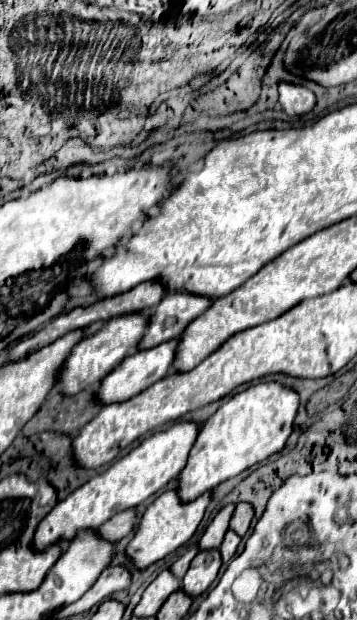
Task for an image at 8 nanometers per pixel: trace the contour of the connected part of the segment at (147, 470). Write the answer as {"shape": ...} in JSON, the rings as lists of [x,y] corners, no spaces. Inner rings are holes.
{"shape":[[[176,422],[168,430],[156,432],[142,440],[140,446],[136,446],[124,458],[116,460],[108,470],[90,478],[86,484],[70,492],[62,502],[58,502],[40,522],[34,536],[34,546],[38,550],[44,550],[46,546],[52,546],[62,538],[72,540],[78,530],[98,528],[114,514],[142,504],[148,496],[164,488],[170,480],[176,478],[176,474],[180,474],[184,462],[188,462],[188,450],[192,448],[192,442],[196,442],[198,430],[198,422]]]}

